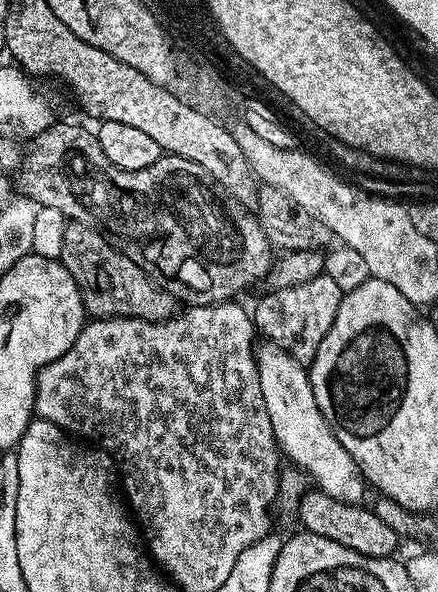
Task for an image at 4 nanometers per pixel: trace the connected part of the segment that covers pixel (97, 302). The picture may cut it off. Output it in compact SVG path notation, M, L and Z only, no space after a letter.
M66 221L63 252L59 260L81 289L81 302L85 305L86 315L94 319L141 318L144 322L163 322L174 317L174 298L152 282L130 258L123 256L123 252L103 240L99 232L83 224Z

